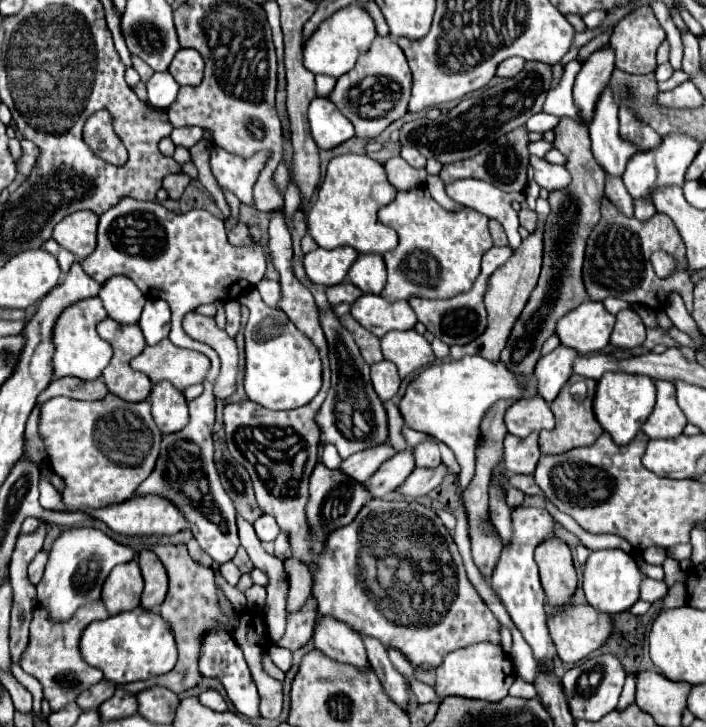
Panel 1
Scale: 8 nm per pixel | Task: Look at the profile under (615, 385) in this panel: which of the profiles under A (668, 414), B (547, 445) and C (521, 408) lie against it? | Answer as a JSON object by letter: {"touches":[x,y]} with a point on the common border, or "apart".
{"A":{"touches":[652,408]},"B":{"touches":[593,409]},"C":"apart"}

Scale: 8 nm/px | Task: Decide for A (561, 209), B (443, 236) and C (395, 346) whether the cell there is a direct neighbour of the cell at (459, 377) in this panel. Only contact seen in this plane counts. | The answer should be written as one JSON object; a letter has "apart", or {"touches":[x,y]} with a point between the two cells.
{"A":{"touches":[514,372]},"B":"apart","C":{"touches":[427,366]}}

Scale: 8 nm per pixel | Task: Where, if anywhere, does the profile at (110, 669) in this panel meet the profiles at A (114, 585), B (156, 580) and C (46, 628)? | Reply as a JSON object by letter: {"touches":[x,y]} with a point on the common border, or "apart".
{"A":{"touches":[124,611]},"B":{"touches":[147,609]},"C":{"touches":[80,650]}}

